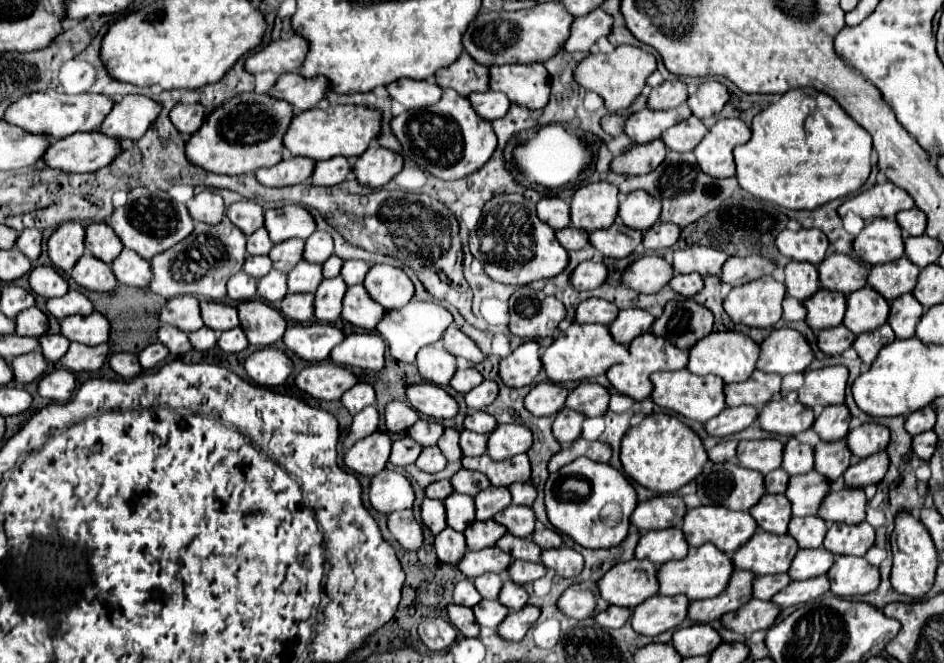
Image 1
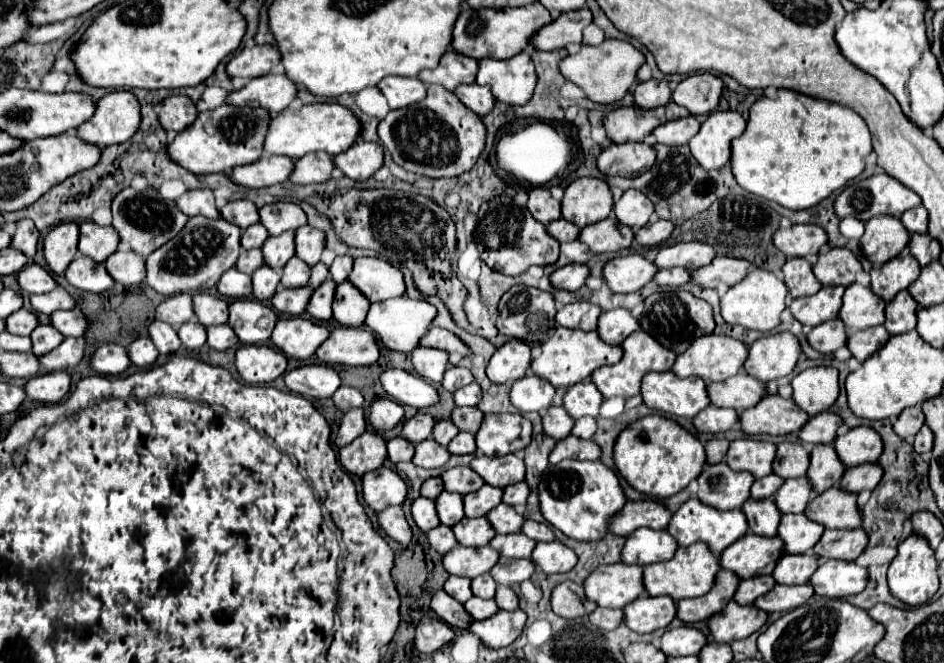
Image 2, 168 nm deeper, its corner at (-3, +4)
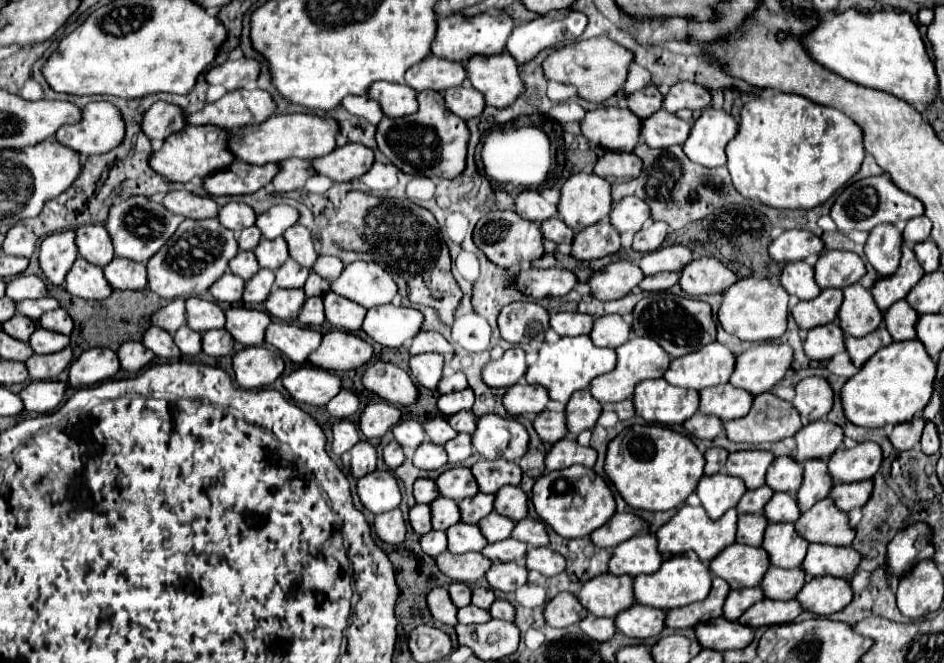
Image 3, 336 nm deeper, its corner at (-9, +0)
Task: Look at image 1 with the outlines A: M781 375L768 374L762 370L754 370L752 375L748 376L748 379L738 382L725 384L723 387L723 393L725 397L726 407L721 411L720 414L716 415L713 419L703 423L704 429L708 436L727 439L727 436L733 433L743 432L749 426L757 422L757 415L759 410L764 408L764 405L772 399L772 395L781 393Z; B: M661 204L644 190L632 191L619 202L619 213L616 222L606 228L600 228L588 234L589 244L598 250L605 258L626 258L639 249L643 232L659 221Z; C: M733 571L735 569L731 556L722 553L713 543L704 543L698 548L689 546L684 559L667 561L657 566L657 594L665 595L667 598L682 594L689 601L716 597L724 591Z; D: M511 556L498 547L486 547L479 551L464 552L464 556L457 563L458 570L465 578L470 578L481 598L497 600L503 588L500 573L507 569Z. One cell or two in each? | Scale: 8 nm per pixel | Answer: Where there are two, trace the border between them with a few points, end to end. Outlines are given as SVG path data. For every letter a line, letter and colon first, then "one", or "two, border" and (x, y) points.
A: two, border (726, 406), (748, 404), (758, 410)
B: two, border (618, 219), (631, 228), (642, 232)
C: one
D: two, border (499, 574), (489, 571), (472, 579)

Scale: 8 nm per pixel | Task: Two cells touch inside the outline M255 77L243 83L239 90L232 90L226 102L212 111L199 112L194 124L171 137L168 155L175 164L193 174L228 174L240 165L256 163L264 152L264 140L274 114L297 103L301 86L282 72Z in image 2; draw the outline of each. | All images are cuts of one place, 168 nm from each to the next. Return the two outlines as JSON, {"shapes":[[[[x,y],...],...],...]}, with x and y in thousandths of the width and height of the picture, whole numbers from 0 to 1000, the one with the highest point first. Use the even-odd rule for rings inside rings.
{"shapes":[[[[292,110],[270,116],[257,125],[255,134],[246,136],[239,155],[250,161],[280,161],[288,173],[313,158],[319,130],[305,119],[301,110]]],[[[238,154],[225,167],[211,169],[206,187],[185,201],[177,220],[178,234],[204,262],[240,264],[249,252],[276,240],[288,175],[280,161],[250,161]]]]}

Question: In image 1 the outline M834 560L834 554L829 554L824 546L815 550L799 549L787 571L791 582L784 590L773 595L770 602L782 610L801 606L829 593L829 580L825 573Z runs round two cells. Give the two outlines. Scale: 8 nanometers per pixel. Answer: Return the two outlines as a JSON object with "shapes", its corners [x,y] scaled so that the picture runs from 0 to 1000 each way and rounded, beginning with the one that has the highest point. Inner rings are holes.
{"shapes":[[[[873,824],[863,830],[846,828],[839,843],[834,866],[838,876],[868,872],[869,867],[877,863],[883,845],[883,836],[878,836]]],[[[875,866],[868,872],[855,873],[852,876],[838,876],[831,890],[825,891],[816,903],[823,917],[833,919],[839,914],[849,914],[859,905],[869,902],[870,897],[878,894],[878,875]]]]}

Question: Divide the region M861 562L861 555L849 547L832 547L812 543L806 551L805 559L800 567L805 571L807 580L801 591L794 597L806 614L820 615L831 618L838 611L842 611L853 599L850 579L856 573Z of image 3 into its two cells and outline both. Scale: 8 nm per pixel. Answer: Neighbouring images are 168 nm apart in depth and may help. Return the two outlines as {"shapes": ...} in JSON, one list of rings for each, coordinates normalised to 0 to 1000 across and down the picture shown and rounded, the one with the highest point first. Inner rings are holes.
{"shapes":[[[[860,819],[854,831],[847,855],[855,873],[869,869],[880,869],[900,875],[912,848],[912,837],[899,825],[881,825]]],[[[880,869],[860,870],[854,875],[841,900],[854,926],[880,932],[892,922],[904,903],[900,875]]]]}

